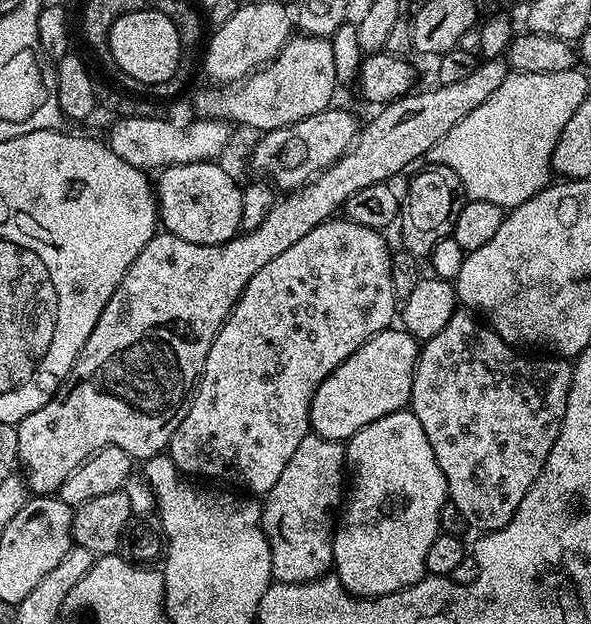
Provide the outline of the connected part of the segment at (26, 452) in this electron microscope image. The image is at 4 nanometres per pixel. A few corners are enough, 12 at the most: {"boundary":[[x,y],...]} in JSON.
{"boundary":[[508,73],[380,106],[257,229],[156,233],[49,402],[17,425],[28,492],[103,447],[170,448],[253,273],[394,180]]}

